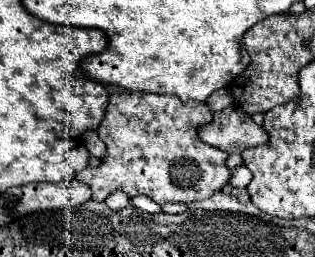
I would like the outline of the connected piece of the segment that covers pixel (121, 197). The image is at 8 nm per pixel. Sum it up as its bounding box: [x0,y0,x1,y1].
[104,191,130,209]

